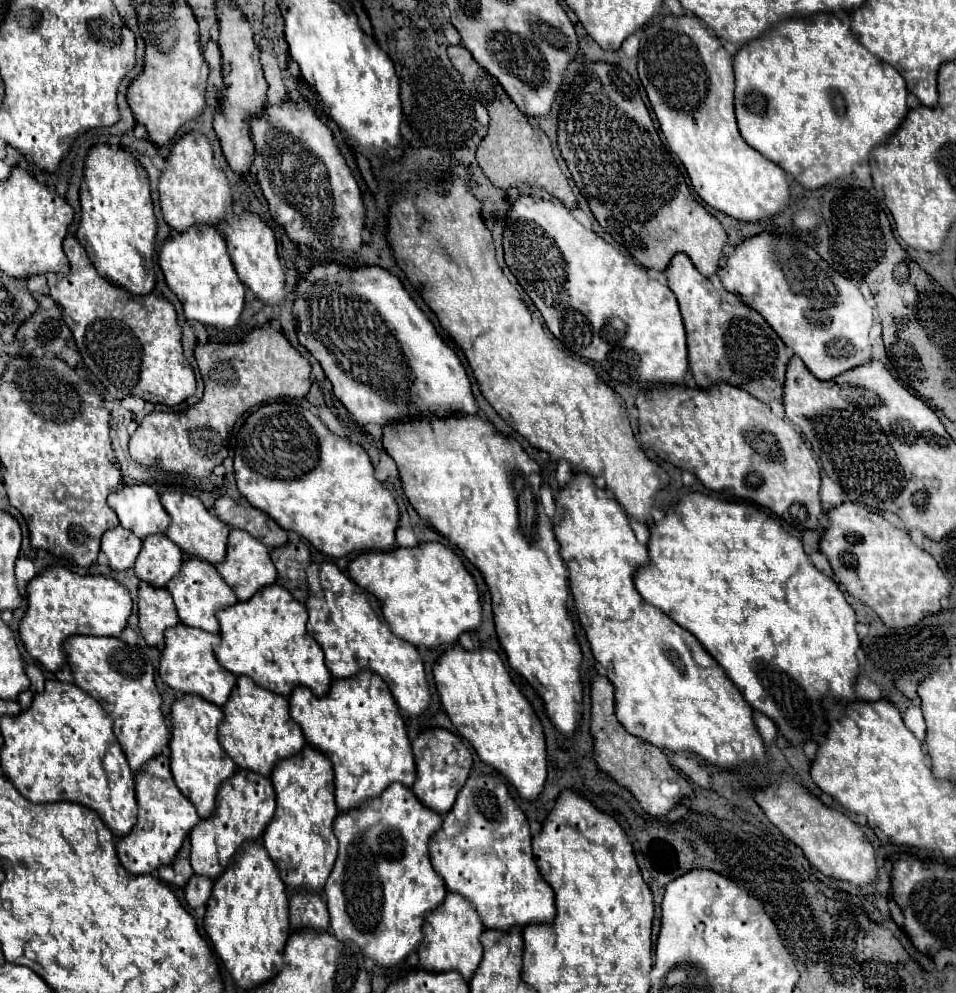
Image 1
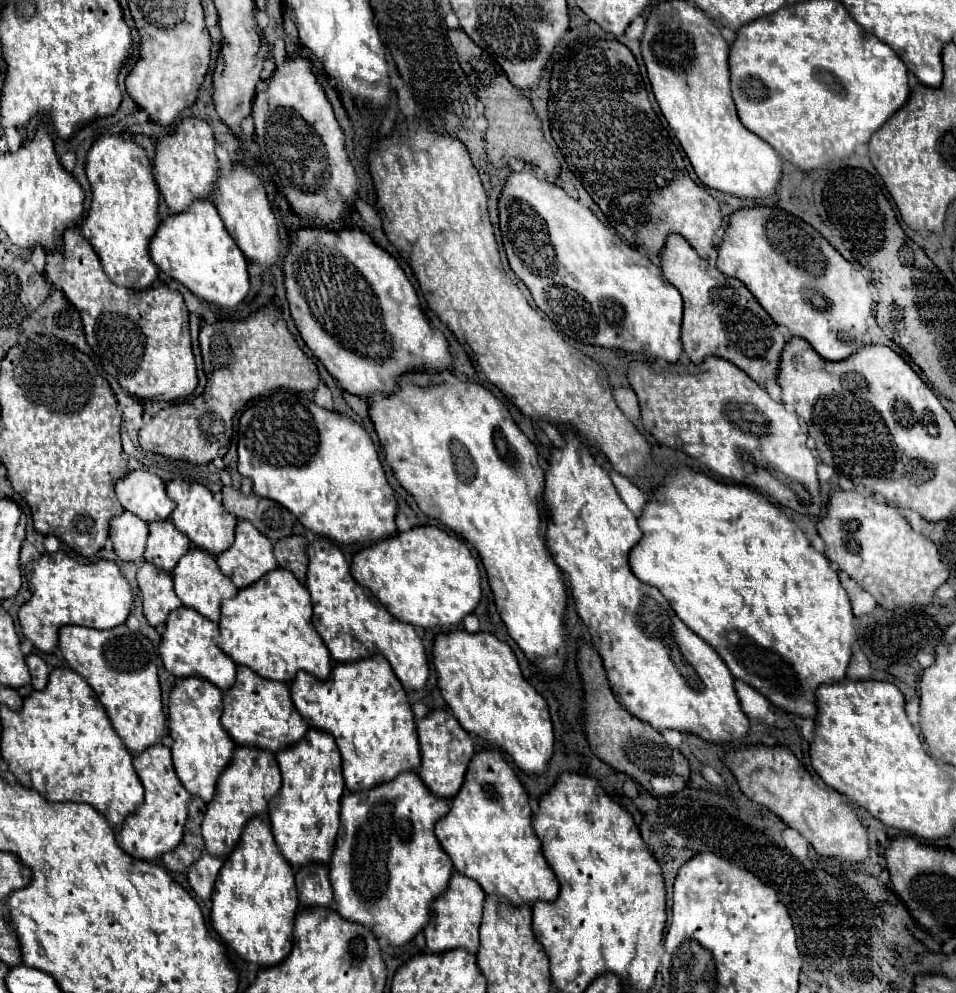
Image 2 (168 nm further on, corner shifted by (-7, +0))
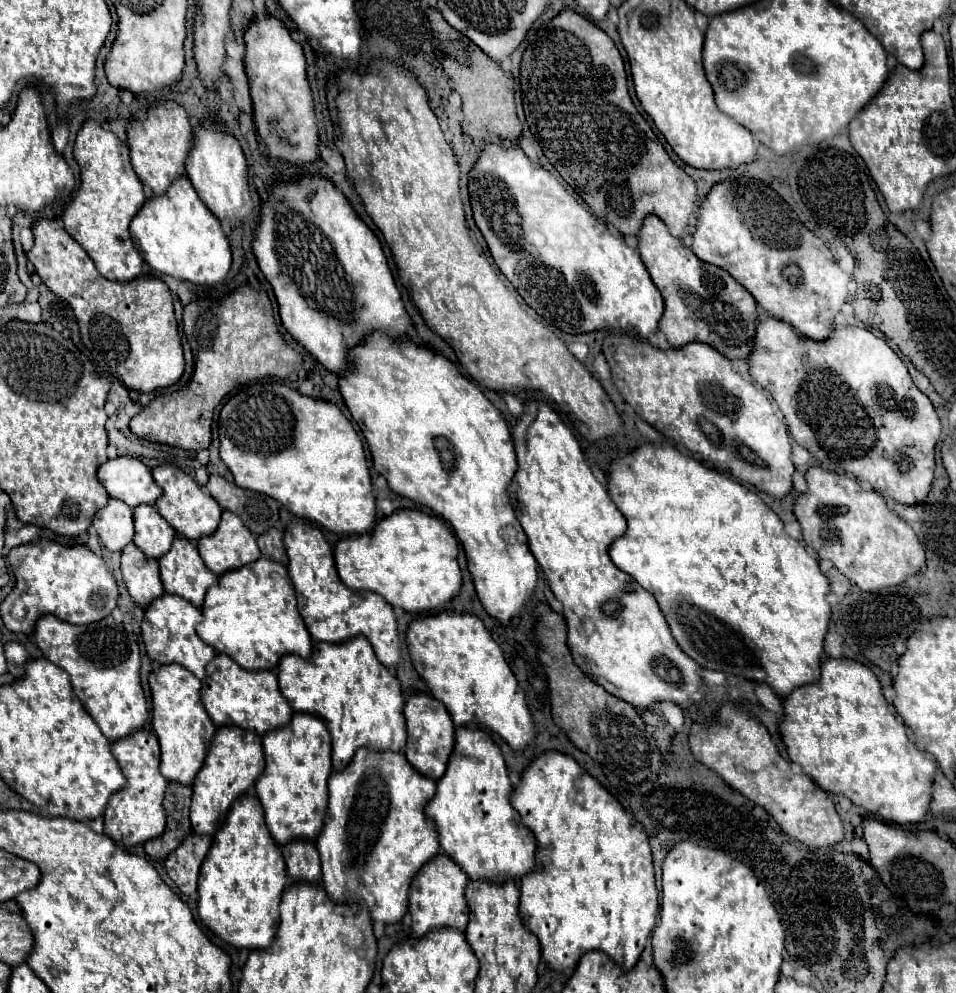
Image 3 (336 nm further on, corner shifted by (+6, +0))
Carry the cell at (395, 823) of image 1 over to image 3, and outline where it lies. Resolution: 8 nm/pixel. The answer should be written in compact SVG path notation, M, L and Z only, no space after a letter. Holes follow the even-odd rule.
M360 747L344 769L330 775L328 789L330 799L324 827L316 837L316 847L322 861L322 883L328 895L336 903L344 903L346 895L356 895L364 899L374 921L400 921L408 909L408 889L414 875L440 851L434 821L424 813L424 807L436 791L436 781L420 775L400 751L370 751Z

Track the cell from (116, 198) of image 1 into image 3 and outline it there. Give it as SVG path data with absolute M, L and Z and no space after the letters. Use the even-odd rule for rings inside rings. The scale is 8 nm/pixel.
M88 119L76 137L74 157L82 169L82 183L62 213L62 225L84 247L102 277L132 281L142 273L142 257L134 249L128 225L144 205L146 195L142 181L132 169L128 147L112 131Z

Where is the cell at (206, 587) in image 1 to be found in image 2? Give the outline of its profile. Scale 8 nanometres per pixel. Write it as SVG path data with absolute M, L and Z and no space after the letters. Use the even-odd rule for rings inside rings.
M193 547L173 569L173 583L175 583L175 593L181 599L181 603L189 609L199 611L199 615L207 617L213 623L219 623L219 611L221 611L221 601L225 597L235 597L239 593L239 589L231 583L229 577L225 577L221 573L221 569L217 567L217 561L213 555L209 555L203 549Z

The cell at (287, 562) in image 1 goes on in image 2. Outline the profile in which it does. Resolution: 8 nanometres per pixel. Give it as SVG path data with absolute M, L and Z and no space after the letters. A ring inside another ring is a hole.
M291 535L289 539L281 539L275 543L275 559L279 567L289 569L301 585L305 585L307 573L307 539L301 535Z

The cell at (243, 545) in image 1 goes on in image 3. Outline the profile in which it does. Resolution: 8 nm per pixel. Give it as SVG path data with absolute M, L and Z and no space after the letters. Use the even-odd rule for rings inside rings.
M232 511L222 513L222 521L212 535L198 539L198 551L208 569L216 575L244 567L260 557L256 537Z

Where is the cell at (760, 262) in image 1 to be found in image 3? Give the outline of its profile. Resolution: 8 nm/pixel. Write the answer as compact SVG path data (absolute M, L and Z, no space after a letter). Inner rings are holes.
M728 177L708 191L698 207L692 251L698 259L726 269L740 285L752 293L752 297L762 309L766 309L768 315L790 323L810 339L826 339L834 327L834 315L846 303L850 277L846 277L846 273L838 267L830 249L814 233L804 229L798 215L792 213L788 203L760 179Z

